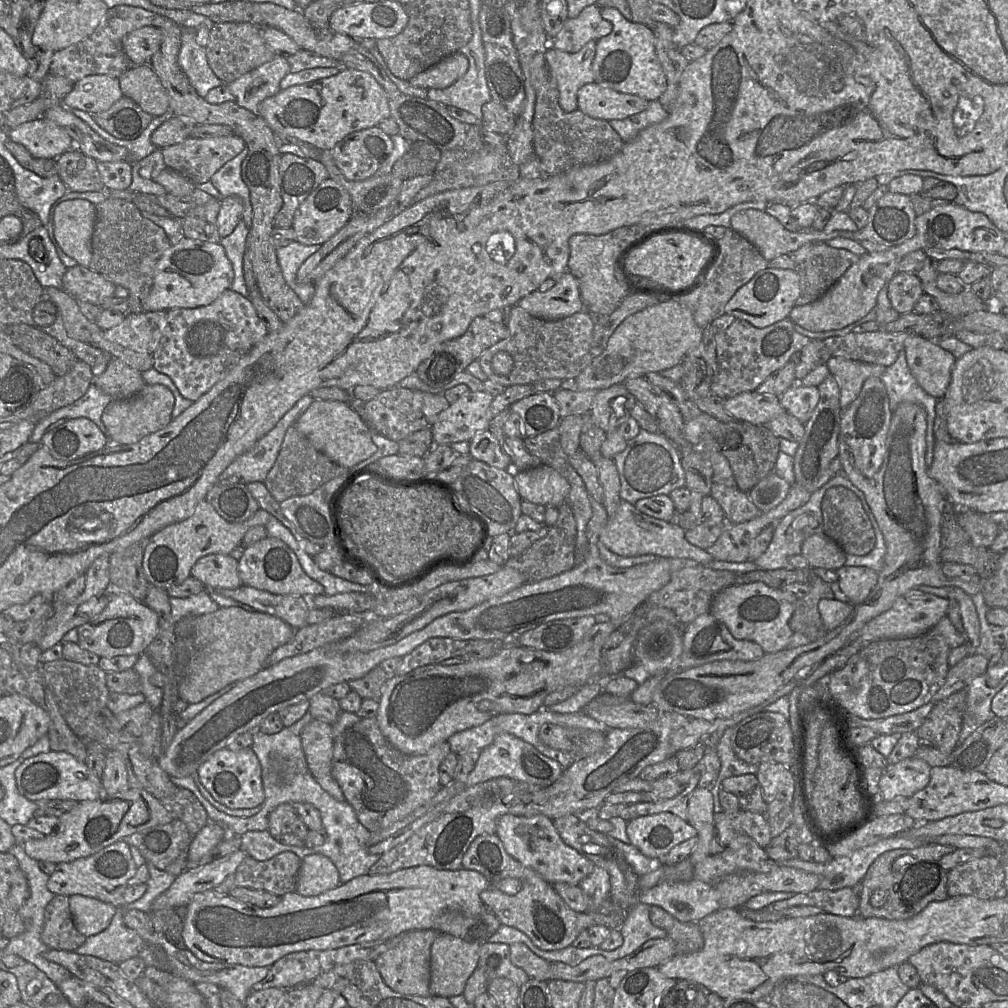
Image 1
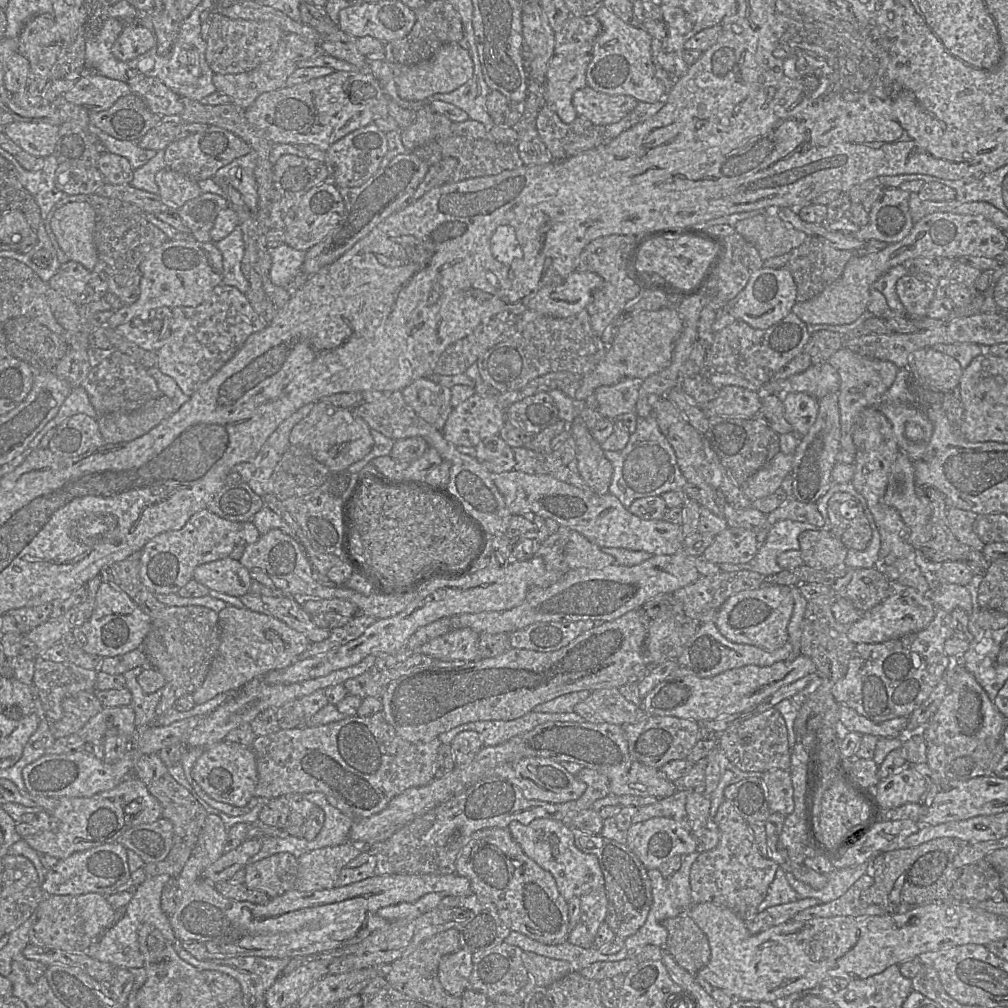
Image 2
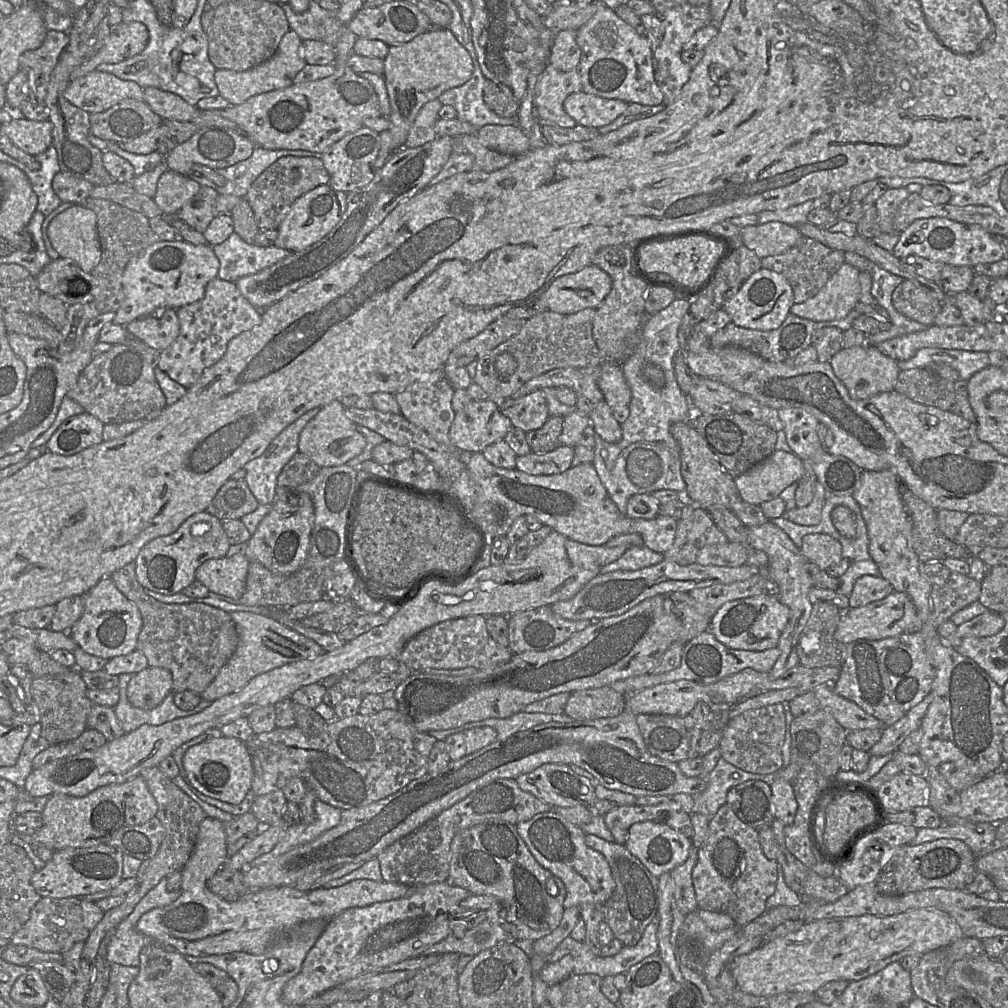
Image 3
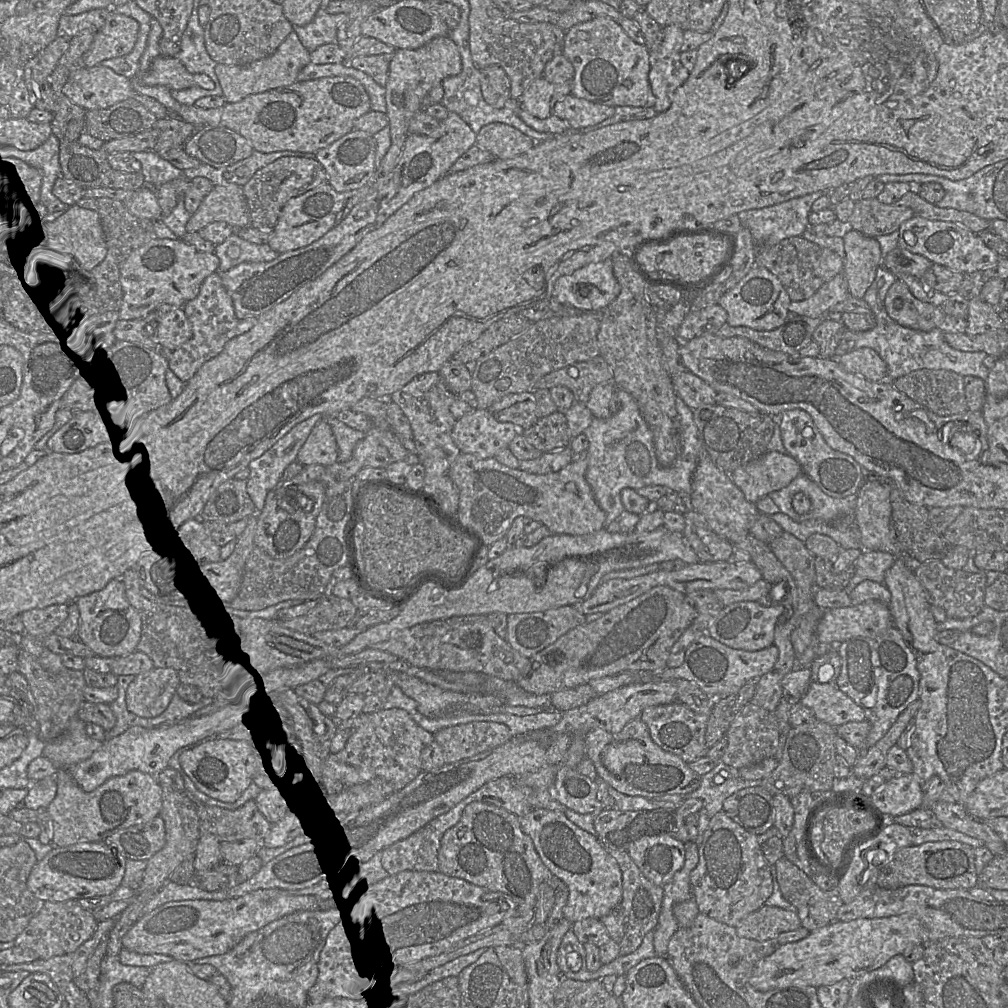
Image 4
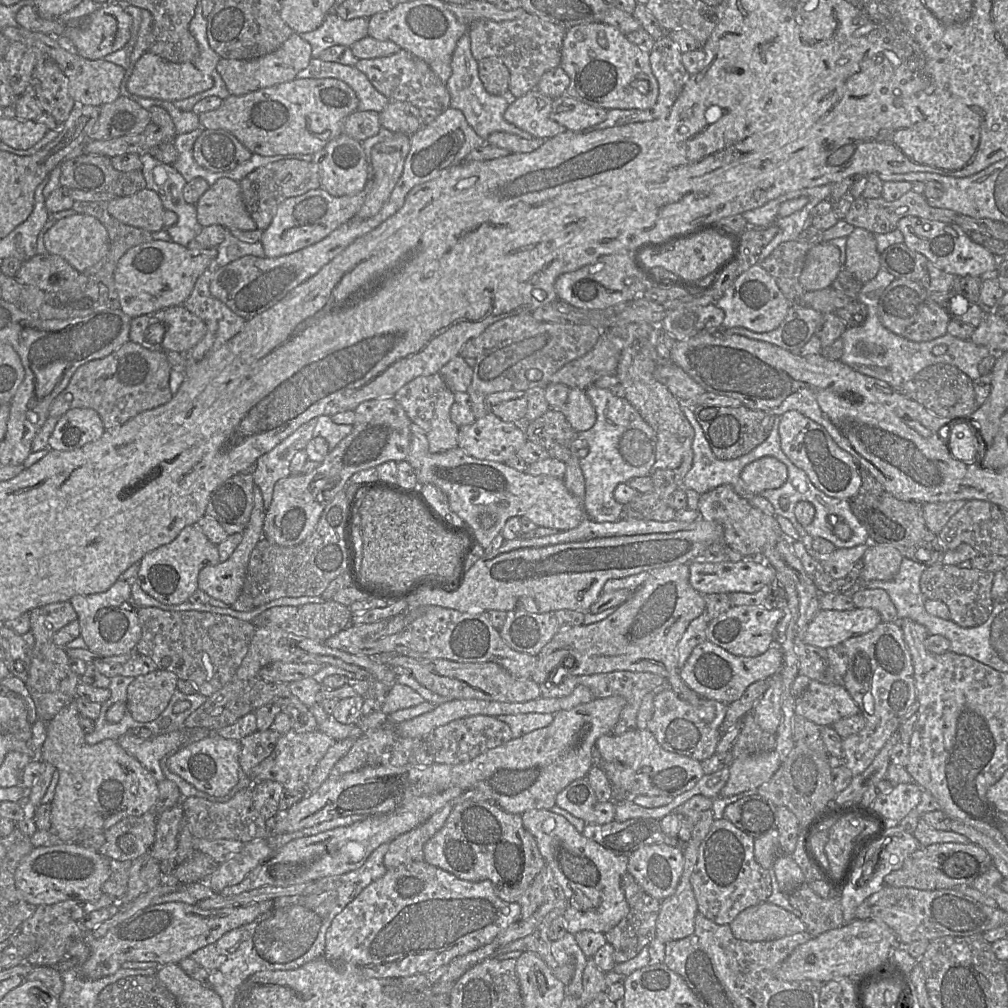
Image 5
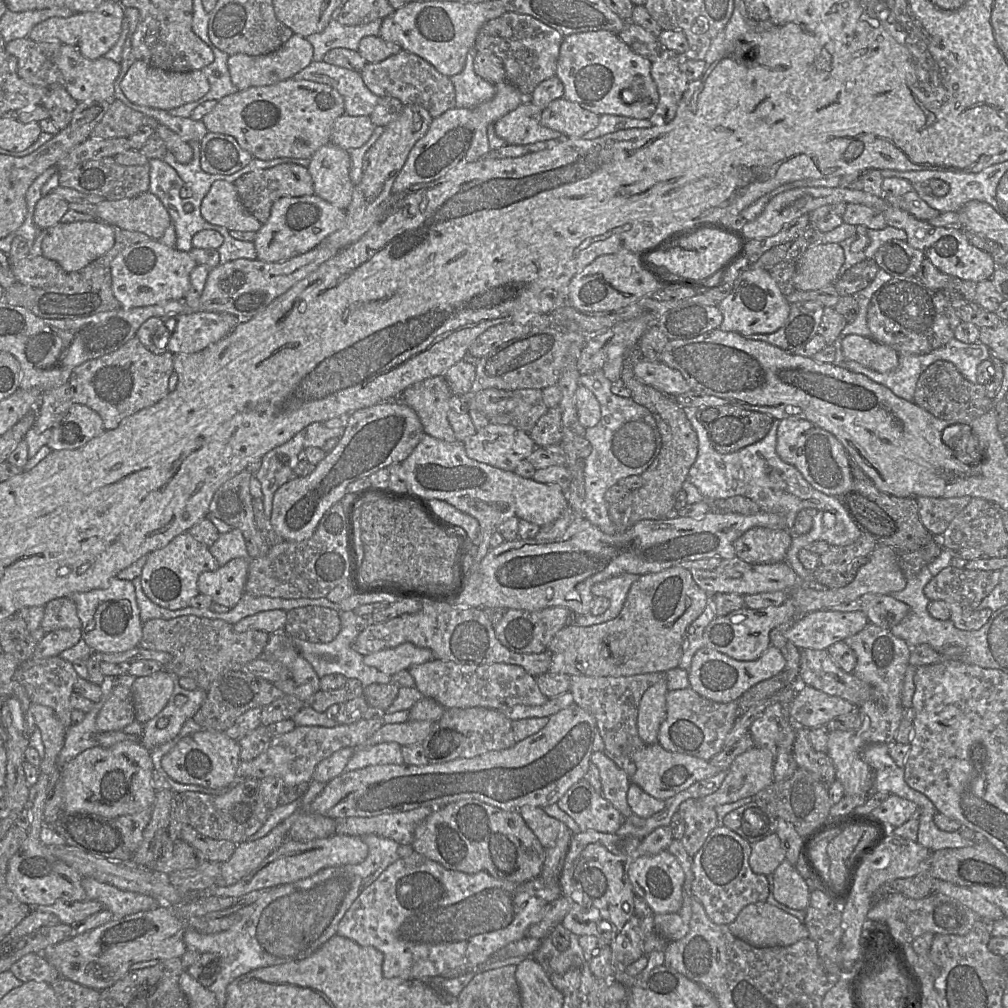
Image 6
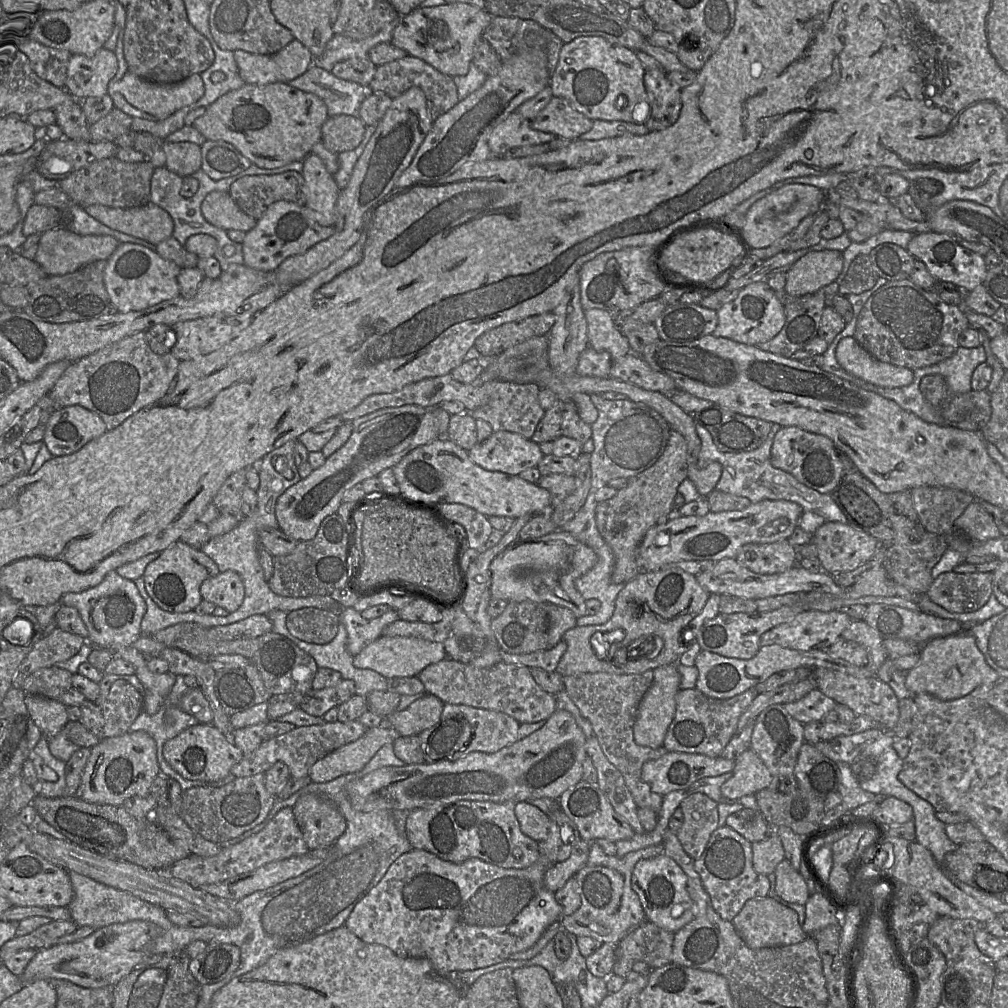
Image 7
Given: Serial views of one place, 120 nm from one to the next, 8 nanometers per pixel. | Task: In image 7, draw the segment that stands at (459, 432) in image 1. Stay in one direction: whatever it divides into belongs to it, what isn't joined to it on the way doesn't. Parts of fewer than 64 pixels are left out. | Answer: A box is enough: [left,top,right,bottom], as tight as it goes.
[468,431,544,475]

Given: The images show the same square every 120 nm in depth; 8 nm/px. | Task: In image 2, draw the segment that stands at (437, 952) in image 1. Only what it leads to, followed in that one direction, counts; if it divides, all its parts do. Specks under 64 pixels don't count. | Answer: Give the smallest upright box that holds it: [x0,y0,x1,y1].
[438,948,473,998]

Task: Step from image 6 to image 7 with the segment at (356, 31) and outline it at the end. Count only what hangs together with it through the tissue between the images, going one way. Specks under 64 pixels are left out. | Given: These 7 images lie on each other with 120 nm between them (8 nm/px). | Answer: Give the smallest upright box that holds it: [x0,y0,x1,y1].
[314,15,402,72]

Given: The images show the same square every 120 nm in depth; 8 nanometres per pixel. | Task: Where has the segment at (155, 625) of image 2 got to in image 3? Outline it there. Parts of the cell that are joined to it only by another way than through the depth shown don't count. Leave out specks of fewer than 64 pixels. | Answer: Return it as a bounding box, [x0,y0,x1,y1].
[110,561,239,694]

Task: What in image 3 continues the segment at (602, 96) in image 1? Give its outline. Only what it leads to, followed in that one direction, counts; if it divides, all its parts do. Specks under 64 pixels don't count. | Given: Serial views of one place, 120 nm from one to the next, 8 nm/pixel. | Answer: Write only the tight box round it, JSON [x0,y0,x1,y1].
[564,91,629,128]

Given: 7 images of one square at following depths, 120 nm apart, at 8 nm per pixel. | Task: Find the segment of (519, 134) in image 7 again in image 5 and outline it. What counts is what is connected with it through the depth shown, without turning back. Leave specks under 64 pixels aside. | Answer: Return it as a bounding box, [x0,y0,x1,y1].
[504,89,568,138]

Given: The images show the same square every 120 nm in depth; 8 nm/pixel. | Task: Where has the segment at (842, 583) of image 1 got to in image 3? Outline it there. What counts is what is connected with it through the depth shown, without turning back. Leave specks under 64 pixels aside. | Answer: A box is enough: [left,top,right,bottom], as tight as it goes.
[849,575,892,608]

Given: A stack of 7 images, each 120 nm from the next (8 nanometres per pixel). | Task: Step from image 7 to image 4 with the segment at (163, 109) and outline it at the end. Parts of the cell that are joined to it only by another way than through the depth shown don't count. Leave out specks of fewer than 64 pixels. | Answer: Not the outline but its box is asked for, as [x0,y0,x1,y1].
[142,56,214,90]

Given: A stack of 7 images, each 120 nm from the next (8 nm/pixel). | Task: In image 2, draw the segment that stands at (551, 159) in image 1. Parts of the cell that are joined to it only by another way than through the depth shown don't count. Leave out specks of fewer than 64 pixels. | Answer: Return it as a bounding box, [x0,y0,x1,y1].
[536,104,613,161]

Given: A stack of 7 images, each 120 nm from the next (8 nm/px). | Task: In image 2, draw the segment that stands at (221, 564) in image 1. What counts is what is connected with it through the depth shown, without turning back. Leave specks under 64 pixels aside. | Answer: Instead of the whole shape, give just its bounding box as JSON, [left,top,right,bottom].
[193,557,252,597]

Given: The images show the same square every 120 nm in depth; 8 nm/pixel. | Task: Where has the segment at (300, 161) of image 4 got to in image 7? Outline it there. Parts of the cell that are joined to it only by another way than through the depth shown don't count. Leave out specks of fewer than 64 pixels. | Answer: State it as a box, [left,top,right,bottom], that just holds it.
[229,170,306,220]

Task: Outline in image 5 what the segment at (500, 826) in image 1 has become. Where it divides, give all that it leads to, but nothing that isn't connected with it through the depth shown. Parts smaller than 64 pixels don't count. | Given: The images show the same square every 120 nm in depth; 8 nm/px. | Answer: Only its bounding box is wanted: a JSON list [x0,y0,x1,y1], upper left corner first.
[521,810,629,935]

